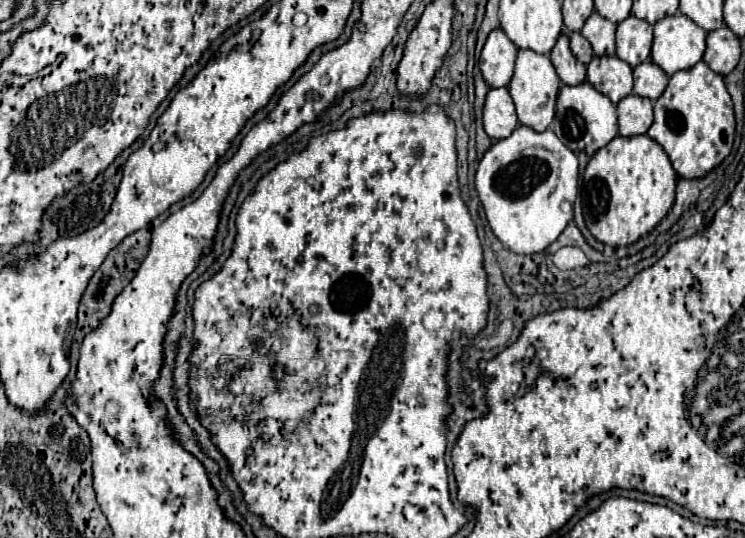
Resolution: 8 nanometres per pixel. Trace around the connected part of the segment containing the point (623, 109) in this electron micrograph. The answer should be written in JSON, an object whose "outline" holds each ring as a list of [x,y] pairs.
{"outline":[[[628,94],[618,102],[620,136],[646,134],[652,122],[652,100],[638,94]]]}

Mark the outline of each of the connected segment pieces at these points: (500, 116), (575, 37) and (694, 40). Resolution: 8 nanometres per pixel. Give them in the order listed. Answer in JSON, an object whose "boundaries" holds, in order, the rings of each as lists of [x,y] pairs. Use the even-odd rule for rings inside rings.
{"boundaries":[[[[506,86],[490,88],[484,104],[484,130],[492,140],[508,138],[518,126],[514,102]]],[[[572,32],[572,36],[570,36],[570,48],[572,48],[574,56],[576,56],[582,64],[588,64],[588,62],[592,60],[592,56],[594,56],[590,42],[588,42],[580,32]]],[[[674,14],[658,20],[654,24],[654,44],[652,44],[652,60],[668,74],[672,76],[678,70],[688,70],[696,62],[702,60],[702,54],[706,50],[706,32],[692,22],[684,14]]]]}

